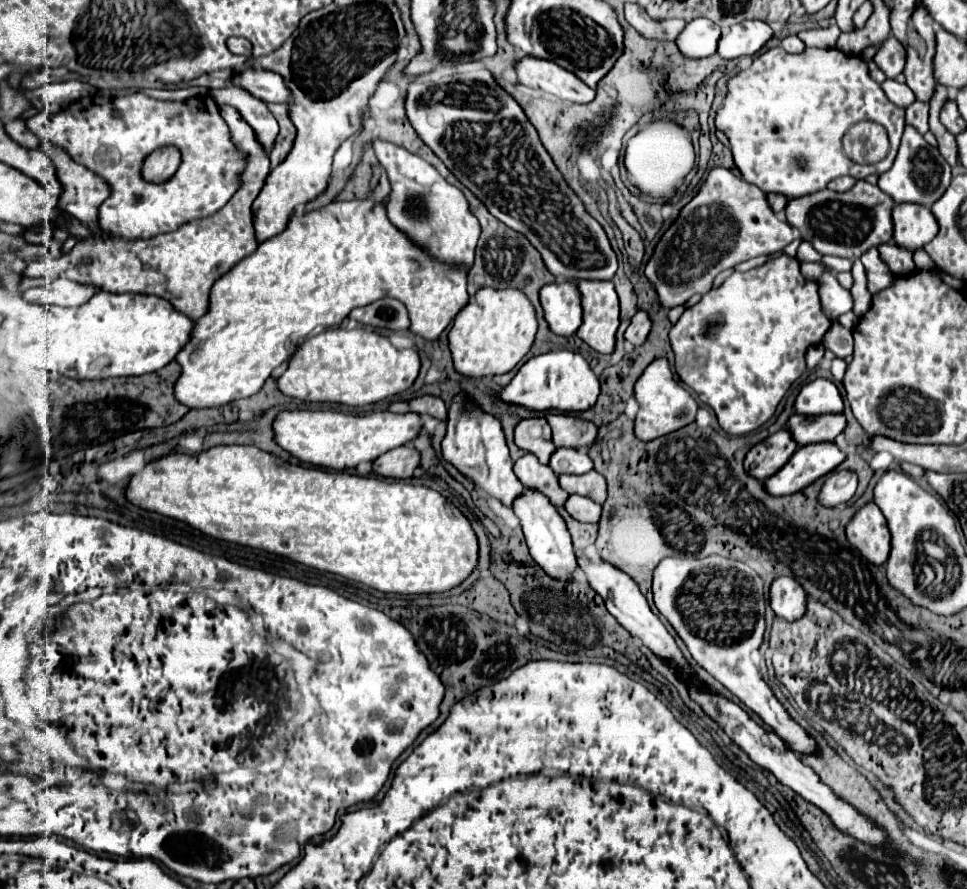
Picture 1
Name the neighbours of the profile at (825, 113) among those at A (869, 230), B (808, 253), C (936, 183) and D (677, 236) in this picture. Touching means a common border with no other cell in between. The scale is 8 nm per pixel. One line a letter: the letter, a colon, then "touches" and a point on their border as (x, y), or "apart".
A: touches (807, 194)
B: apart
C: touches (897, 150)
D: touches (752, 183)

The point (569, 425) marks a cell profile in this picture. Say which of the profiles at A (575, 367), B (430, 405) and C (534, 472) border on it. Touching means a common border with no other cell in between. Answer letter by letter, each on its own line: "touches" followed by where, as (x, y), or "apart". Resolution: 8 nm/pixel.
A: touches (561, 411)
B: apart
C: apart

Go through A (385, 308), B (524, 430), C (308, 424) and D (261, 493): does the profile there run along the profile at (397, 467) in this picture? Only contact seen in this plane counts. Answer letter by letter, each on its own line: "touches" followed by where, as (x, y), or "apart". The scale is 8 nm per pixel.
A: apart
B: apart
C: touches (392, 449)
D: touches (396, 480)

